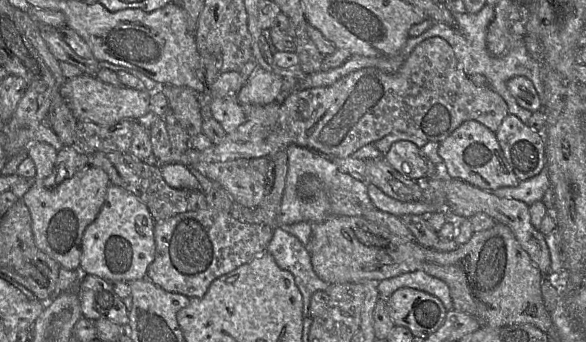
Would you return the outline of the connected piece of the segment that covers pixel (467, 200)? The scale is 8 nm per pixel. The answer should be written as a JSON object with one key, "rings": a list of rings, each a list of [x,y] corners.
{"rings":[[[439,173],[434,177],[443,179],[446,211],[453,217],[453,220],[455,217],[470,218],[477,213],[487,214],[493,218],[495,222],[505,224],[512,230],[521,247],[527,252],[532,262],[544,276],[548,276],[551,273],[549,247],[545,241],[545,235],[537,230],[531,223],[529,205],[515,199],[500,198],[492,192],[480,189],[463,180],[448,178],[443,173]]]}

